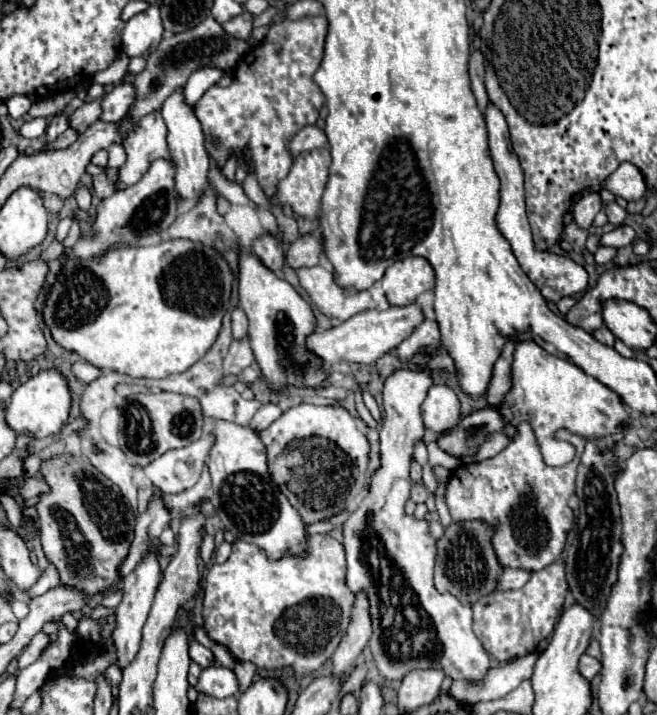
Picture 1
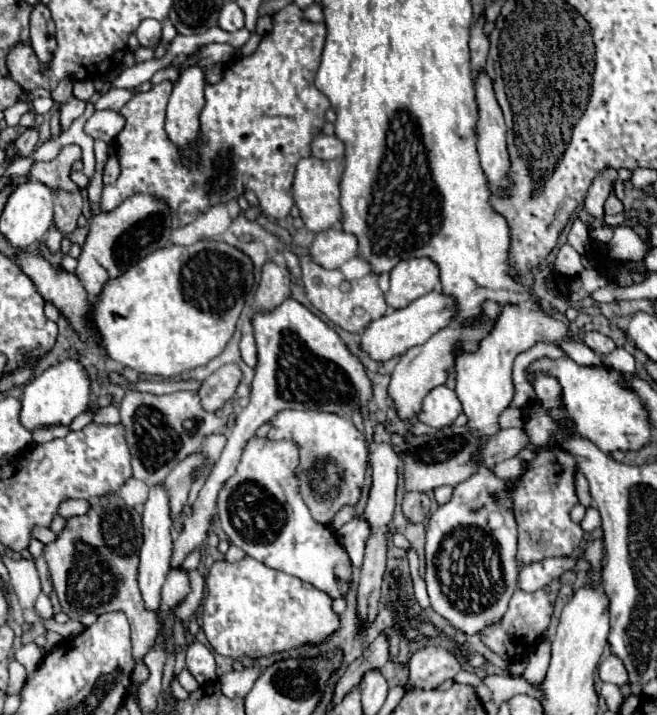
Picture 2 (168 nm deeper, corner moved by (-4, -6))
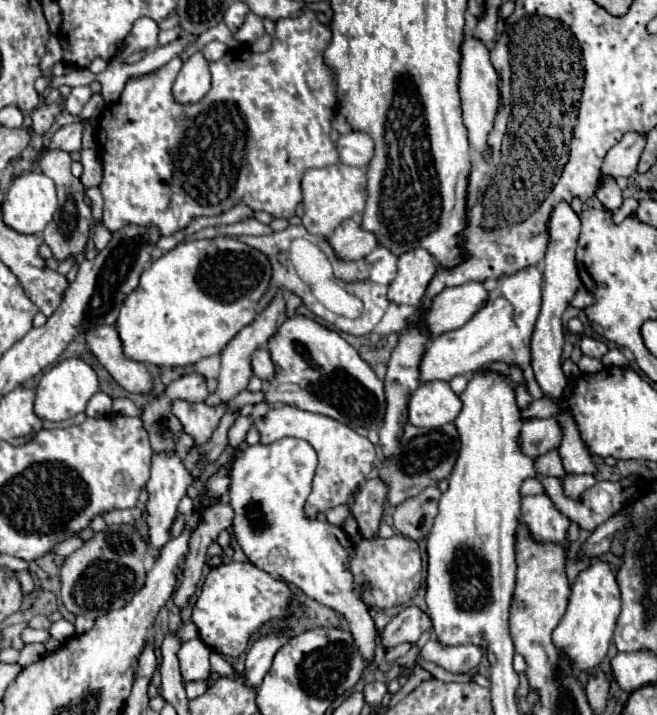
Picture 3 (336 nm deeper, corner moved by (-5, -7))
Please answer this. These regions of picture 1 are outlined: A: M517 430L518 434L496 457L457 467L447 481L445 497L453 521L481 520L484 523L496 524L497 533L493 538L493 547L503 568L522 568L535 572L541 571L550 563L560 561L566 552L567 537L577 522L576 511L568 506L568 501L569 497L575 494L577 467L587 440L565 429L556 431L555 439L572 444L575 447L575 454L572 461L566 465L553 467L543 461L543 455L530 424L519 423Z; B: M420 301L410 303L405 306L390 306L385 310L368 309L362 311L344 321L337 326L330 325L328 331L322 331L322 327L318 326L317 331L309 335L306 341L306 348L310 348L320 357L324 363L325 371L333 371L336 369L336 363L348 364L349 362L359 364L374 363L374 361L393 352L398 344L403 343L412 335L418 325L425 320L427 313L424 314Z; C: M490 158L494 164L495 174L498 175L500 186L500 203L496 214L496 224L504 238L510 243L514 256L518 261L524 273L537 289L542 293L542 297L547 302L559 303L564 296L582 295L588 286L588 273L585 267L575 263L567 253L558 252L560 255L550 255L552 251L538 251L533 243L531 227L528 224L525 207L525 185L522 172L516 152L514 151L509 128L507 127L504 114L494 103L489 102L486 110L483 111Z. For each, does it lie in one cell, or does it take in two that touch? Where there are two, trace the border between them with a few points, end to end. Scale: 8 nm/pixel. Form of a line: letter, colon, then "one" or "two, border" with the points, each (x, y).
A: one
B: one
C: one

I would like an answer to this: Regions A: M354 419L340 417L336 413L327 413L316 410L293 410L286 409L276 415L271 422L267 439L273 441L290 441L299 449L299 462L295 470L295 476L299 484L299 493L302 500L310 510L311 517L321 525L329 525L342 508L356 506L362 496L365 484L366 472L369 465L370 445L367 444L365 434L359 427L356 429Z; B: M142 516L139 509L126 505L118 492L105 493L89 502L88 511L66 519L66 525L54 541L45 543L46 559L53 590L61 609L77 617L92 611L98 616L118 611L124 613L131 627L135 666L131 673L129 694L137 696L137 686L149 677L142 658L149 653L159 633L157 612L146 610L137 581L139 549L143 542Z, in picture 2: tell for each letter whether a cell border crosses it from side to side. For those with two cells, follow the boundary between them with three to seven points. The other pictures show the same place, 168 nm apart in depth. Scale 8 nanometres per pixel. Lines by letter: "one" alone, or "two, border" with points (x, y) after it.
A: one
B: one

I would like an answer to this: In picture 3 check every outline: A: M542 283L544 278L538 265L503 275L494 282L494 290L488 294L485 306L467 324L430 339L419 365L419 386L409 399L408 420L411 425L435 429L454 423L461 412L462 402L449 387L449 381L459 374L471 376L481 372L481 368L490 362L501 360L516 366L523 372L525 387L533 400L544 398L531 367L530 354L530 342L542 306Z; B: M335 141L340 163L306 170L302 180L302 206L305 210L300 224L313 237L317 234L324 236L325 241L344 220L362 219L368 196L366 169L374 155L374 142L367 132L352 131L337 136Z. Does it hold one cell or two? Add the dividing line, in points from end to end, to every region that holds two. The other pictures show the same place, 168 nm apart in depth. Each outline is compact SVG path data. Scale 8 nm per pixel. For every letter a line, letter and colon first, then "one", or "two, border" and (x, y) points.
A: two, border (420, 381), (435, 379), (448, 381)
B: two, border (340, 163), (353, 165), (365, 169)

